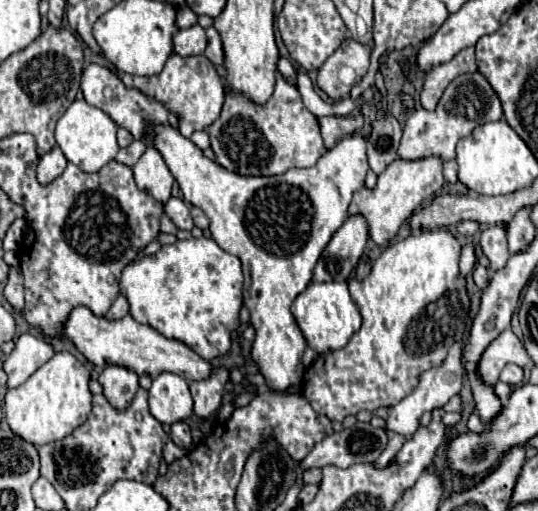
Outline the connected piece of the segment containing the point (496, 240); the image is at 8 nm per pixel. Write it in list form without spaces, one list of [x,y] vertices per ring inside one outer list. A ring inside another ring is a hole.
[[[494,225],[488,227],[480,233],[480,247],[484,251],[484,255],[488,257],[490,265],[488,265],[488,275],[492,277],[496,271],[500,271],[506,261],[510,259],[508,253],[508,239],[506,239],[506,225]]]

